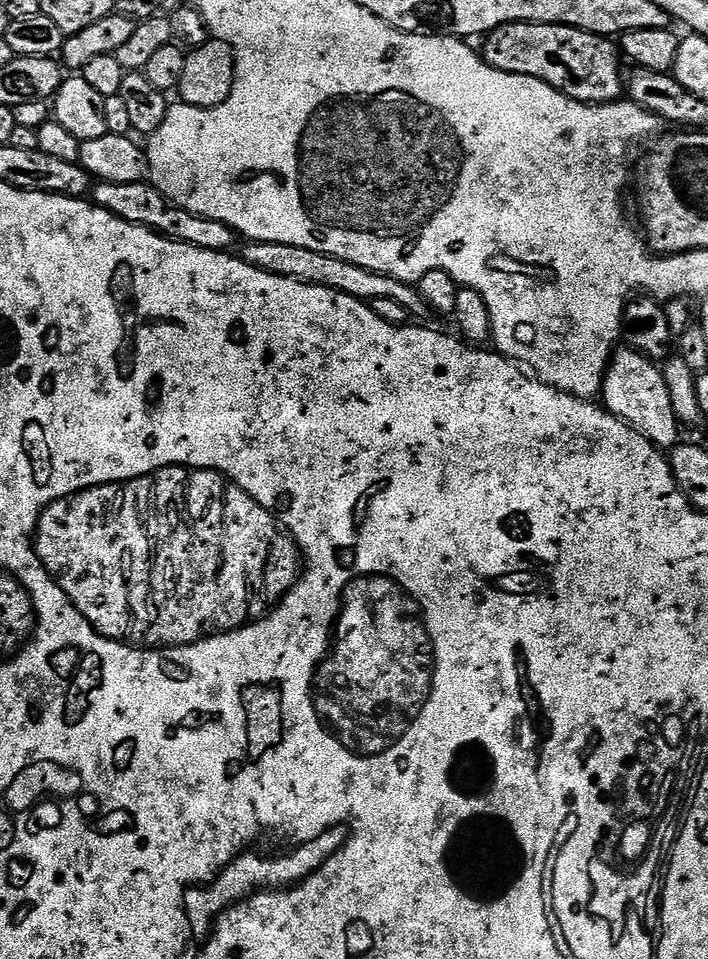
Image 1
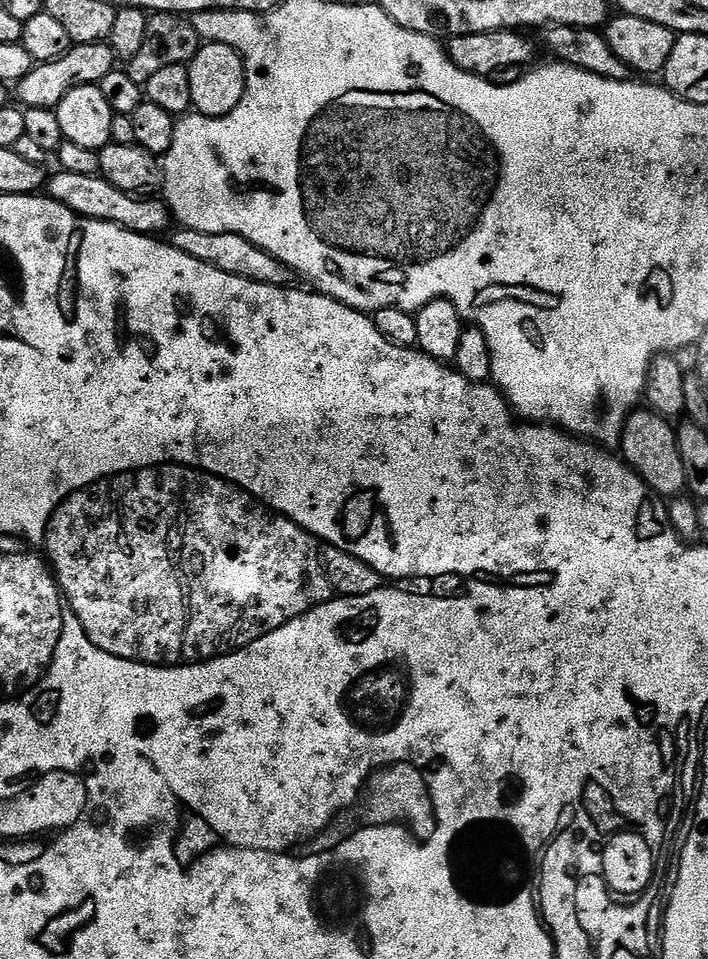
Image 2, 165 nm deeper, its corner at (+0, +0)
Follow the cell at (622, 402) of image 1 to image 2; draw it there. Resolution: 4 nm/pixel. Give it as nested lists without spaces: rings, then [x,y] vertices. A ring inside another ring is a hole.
[[[637,410],[624,424],[624,434],[618,445],[625,464],[635,468],[639,476],[657,494],[665,498],[679,497],[685,491],[682,454],[676,441],[677,429],[671,428],[669,421],[655,410]]]

